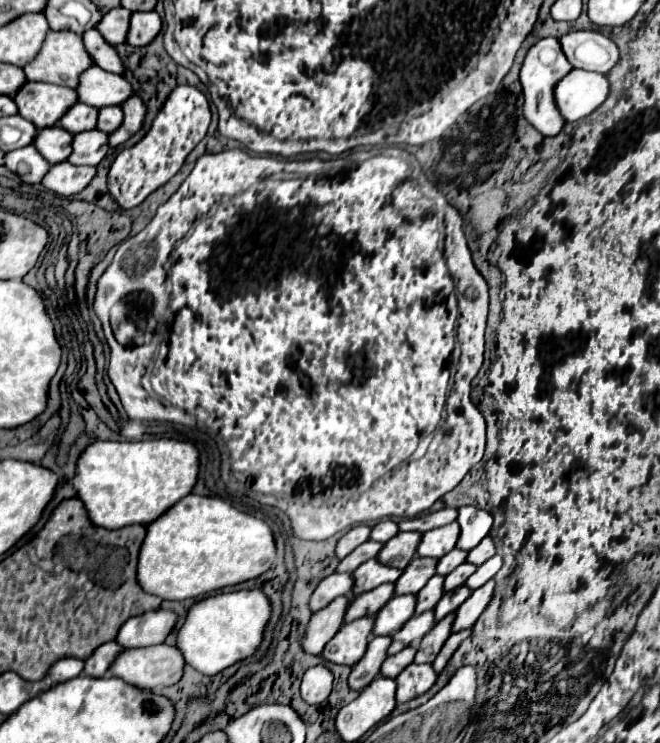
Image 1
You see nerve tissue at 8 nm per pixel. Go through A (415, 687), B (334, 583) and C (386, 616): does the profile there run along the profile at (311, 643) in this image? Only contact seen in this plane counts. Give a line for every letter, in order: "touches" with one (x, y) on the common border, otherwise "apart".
A: apart
B: touches (332, 601)
C: apart

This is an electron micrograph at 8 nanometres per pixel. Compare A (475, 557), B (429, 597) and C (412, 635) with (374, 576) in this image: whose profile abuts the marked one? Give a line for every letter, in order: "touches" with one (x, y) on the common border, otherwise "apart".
A: apart
B: apart
C: apart

